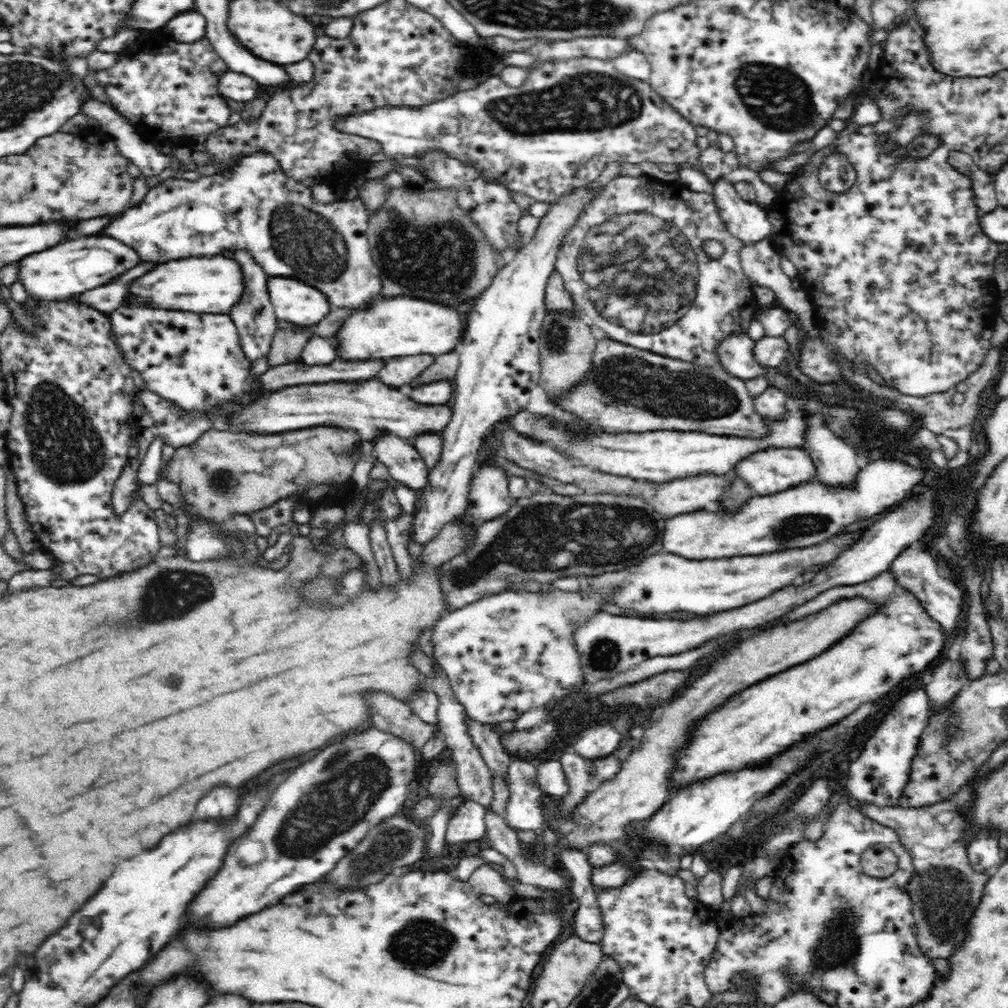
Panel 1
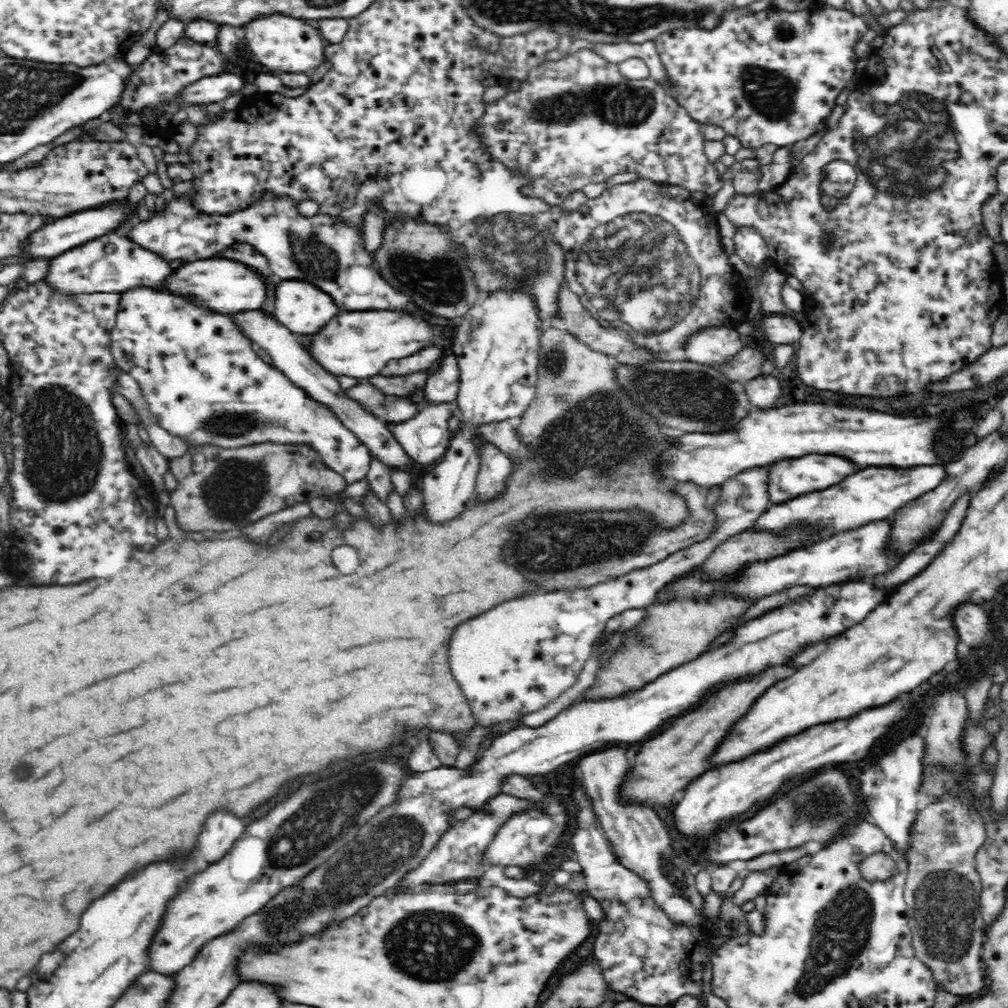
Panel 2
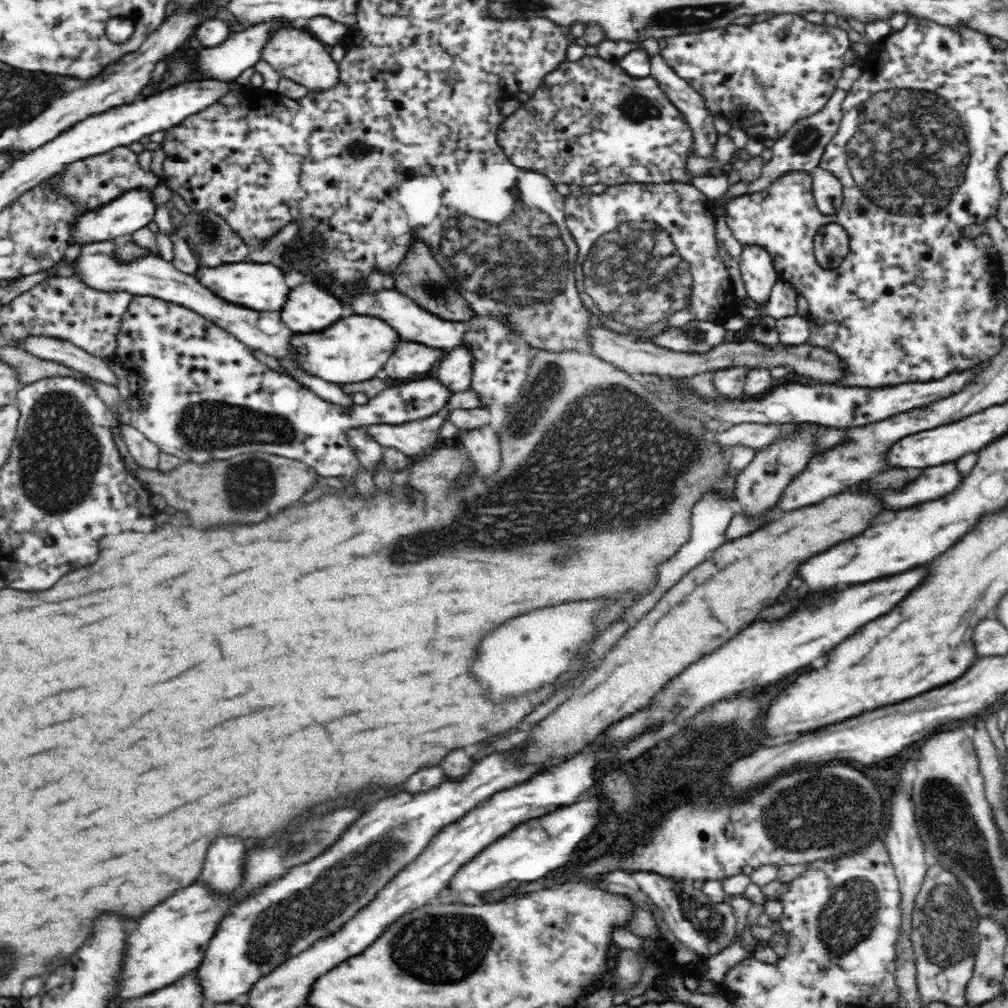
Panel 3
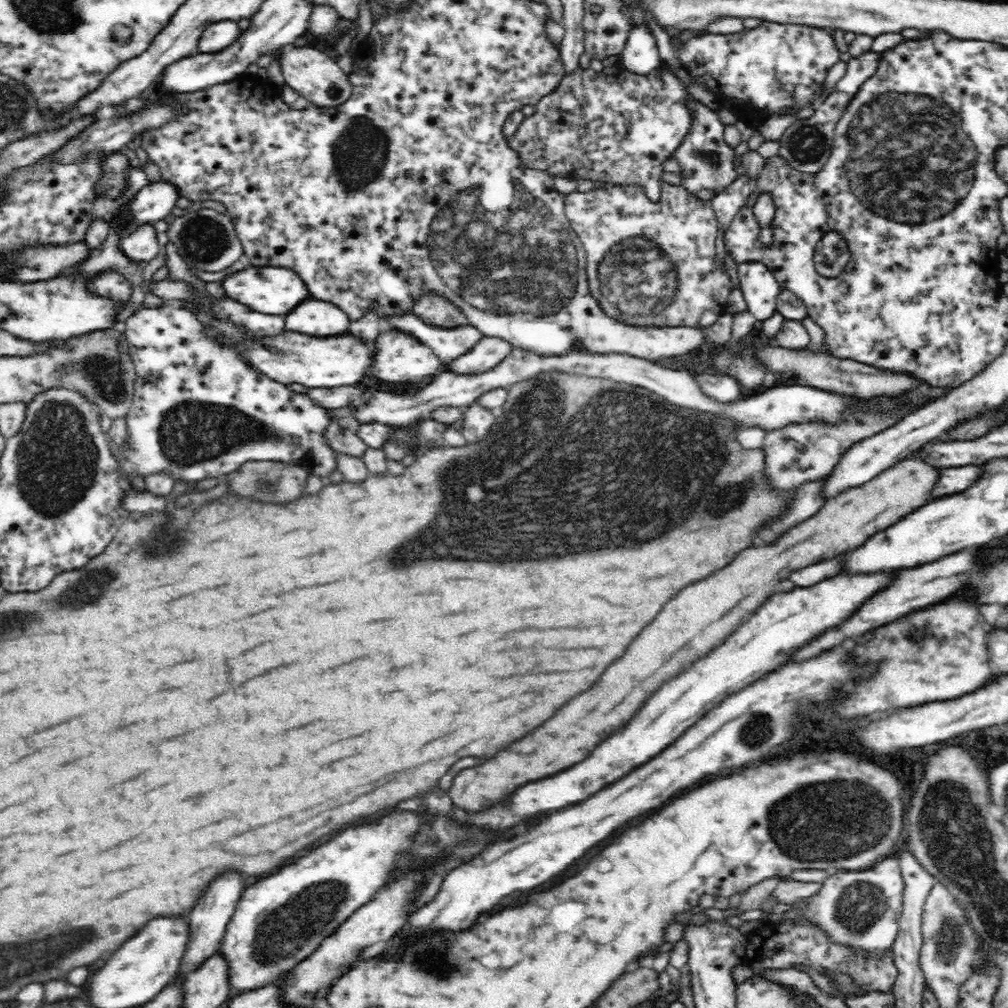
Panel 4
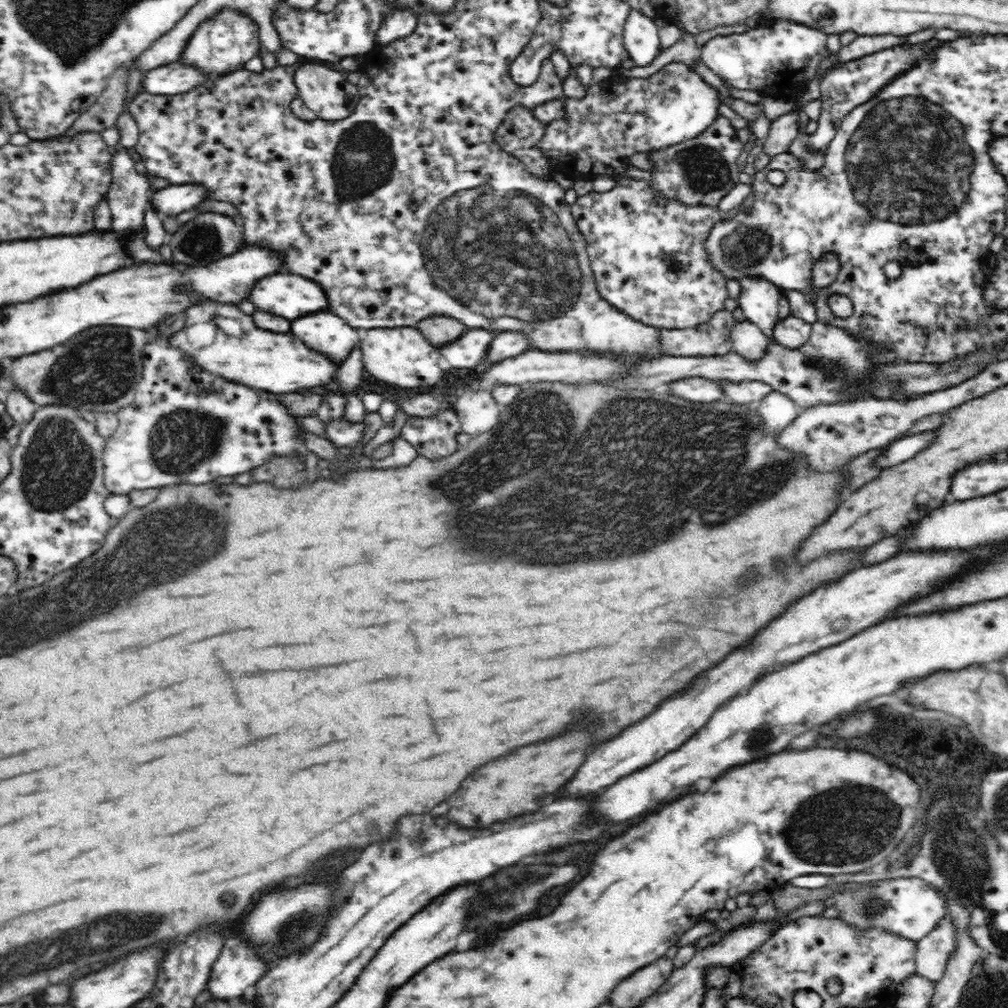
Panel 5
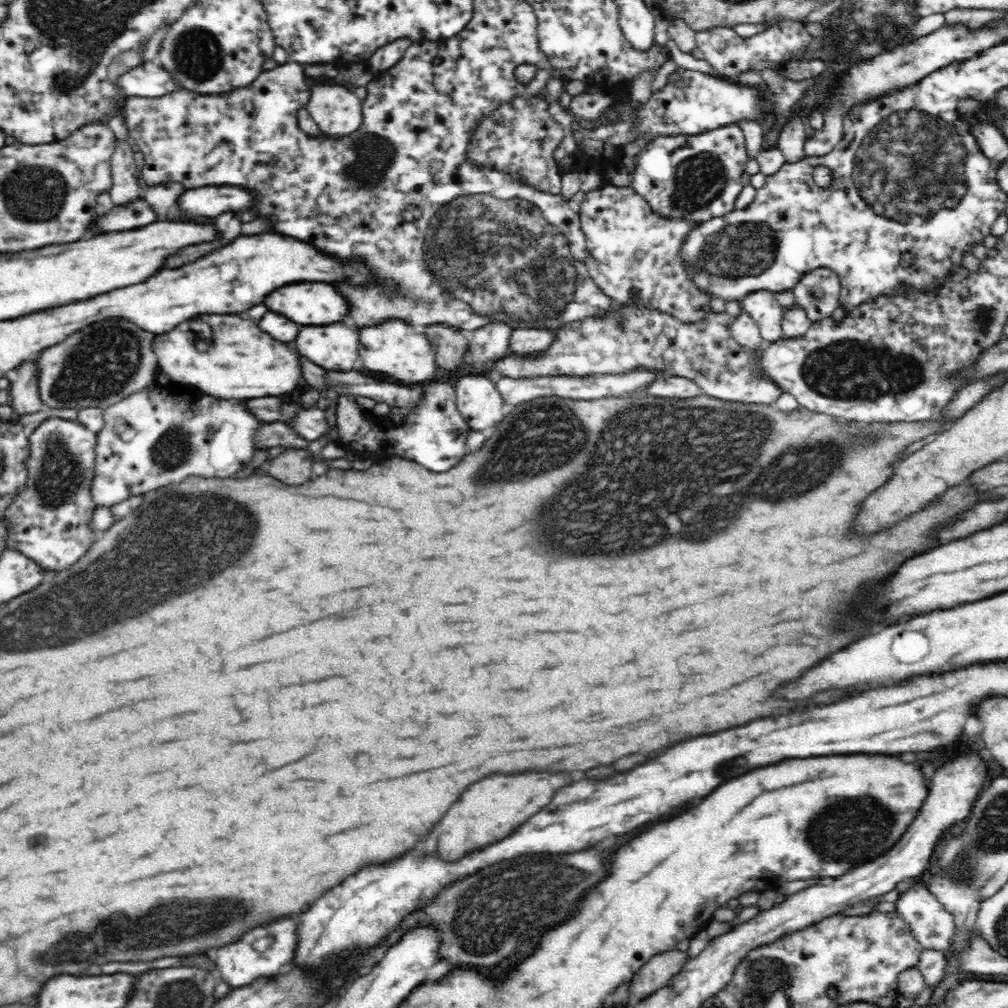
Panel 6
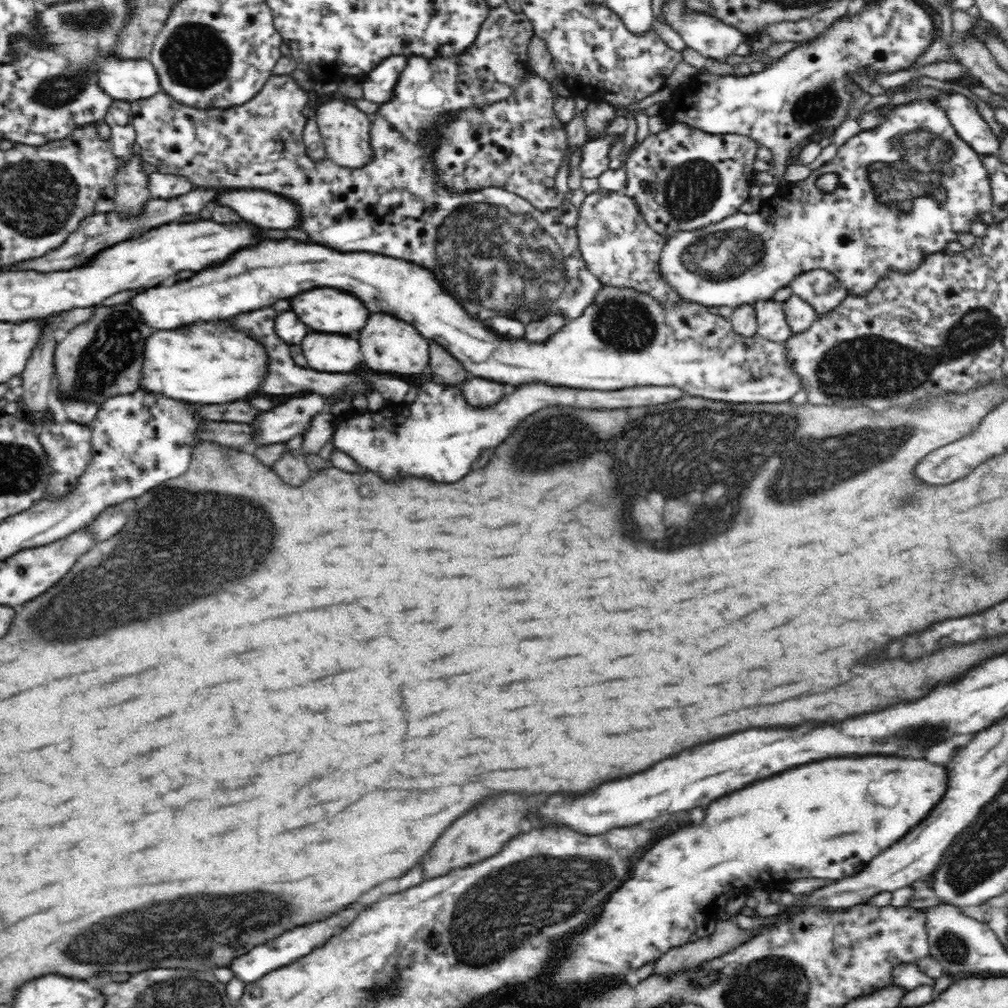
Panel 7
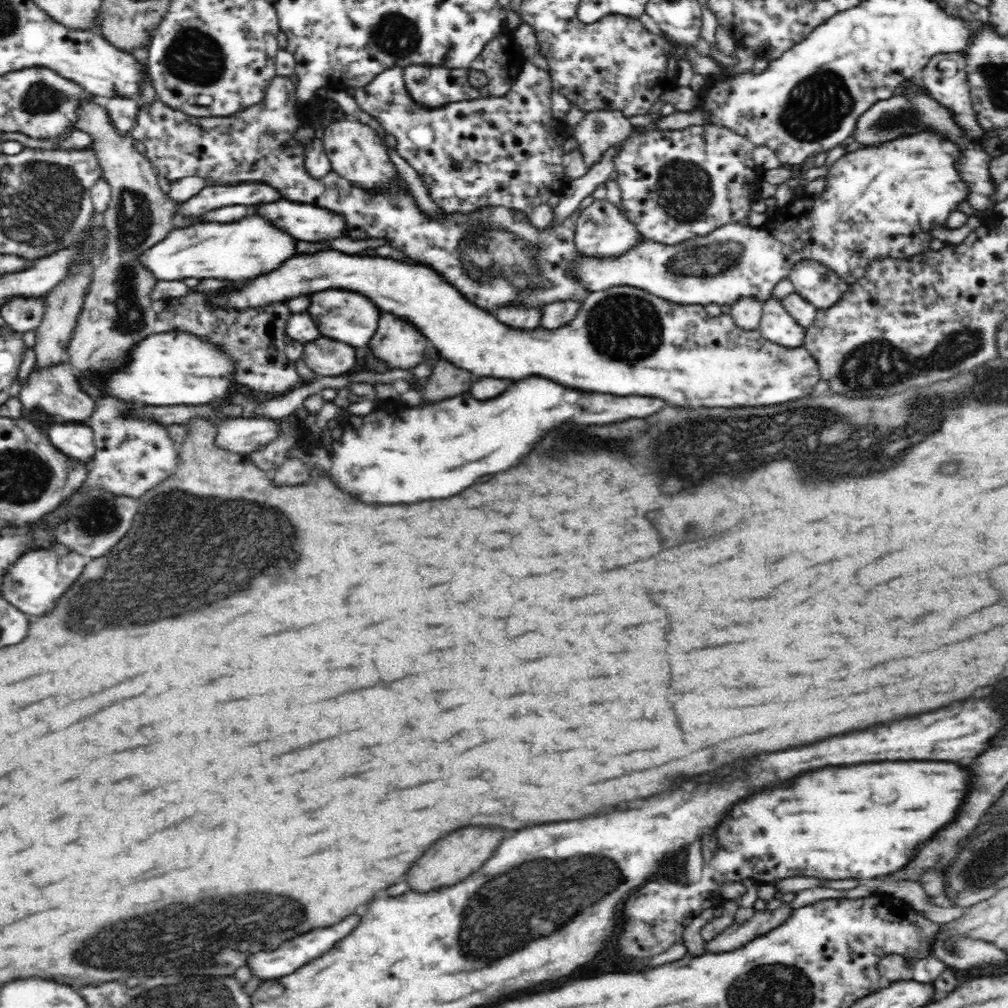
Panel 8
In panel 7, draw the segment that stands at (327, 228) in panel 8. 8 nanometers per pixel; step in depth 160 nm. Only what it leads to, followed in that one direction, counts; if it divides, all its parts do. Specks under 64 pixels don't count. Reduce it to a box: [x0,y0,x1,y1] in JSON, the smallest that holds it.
[210,189,301,228]

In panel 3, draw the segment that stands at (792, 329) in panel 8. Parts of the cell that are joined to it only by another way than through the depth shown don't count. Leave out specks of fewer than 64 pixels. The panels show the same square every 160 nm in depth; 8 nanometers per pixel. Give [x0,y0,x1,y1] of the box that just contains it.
[739,244,779,304]

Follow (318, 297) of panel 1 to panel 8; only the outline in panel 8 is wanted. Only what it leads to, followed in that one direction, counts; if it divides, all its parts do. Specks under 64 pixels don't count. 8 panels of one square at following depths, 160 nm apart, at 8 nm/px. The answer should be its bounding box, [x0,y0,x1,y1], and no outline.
[302,338,356,376]

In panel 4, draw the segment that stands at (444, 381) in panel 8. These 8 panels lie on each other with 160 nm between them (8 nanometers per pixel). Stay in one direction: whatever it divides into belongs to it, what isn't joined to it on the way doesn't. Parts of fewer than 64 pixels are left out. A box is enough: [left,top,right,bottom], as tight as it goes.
[411,292,467,328]

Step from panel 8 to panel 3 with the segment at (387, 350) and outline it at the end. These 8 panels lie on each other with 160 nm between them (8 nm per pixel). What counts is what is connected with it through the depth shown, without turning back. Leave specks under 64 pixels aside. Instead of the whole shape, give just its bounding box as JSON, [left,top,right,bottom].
[382,342,444,381]

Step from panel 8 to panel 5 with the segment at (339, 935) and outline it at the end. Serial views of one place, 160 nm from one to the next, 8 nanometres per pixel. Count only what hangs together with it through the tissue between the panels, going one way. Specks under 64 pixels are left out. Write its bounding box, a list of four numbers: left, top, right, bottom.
[205,936,266,1001]

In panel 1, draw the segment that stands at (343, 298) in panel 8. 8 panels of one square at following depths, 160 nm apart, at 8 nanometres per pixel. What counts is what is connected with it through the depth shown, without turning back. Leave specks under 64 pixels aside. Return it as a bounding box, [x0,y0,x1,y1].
[123,258,242,313]

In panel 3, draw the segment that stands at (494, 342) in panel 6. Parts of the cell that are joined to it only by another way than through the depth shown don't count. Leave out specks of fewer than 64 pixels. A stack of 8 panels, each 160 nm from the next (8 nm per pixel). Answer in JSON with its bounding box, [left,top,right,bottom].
[343,278,468,350]

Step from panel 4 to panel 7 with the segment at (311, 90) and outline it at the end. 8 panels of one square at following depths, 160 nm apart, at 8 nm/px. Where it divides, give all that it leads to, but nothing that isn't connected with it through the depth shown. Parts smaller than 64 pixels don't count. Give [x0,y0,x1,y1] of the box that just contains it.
[316,98,371,168]

